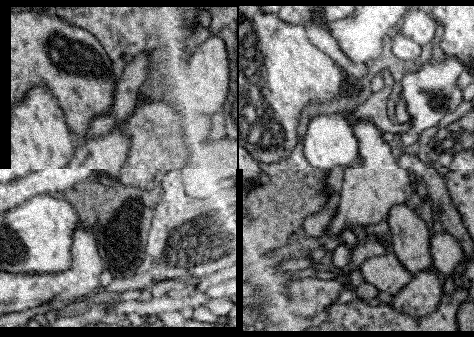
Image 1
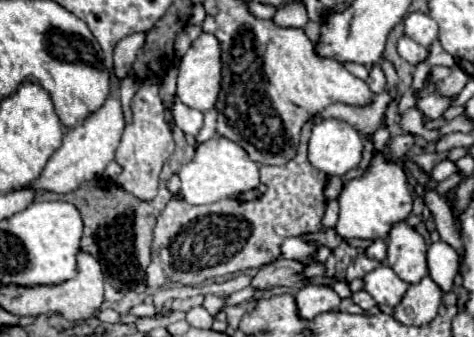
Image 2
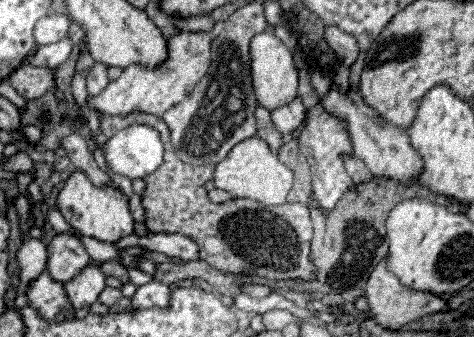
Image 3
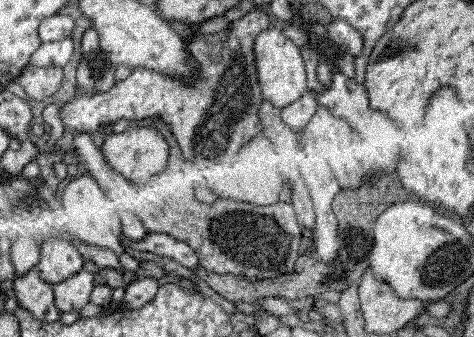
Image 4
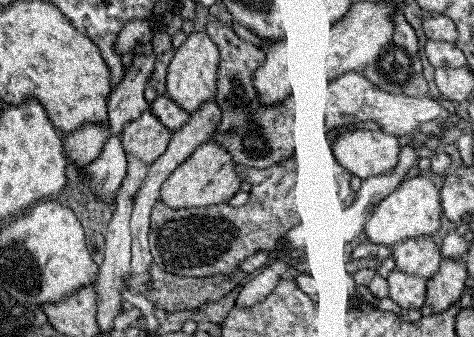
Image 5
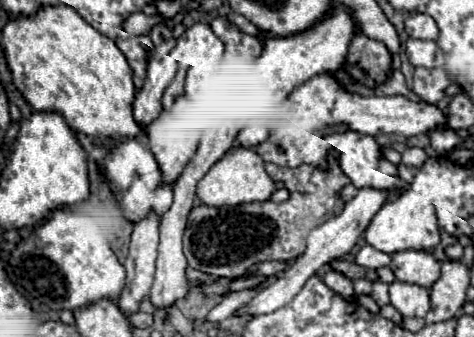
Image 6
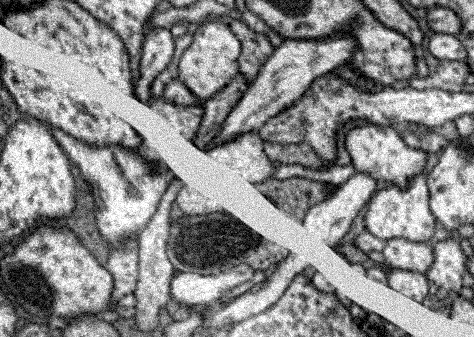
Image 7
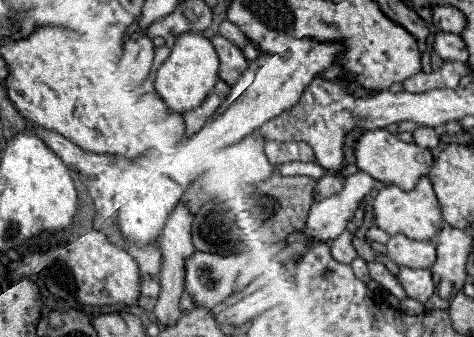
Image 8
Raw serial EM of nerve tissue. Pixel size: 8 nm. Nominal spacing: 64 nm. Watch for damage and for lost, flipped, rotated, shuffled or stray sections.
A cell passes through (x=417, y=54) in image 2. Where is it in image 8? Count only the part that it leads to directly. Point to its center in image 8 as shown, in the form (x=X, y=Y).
(x=450, y=47)

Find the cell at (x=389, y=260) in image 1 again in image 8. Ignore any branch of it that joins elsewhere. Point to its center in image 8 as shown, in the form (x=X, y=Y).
(x=418, y=283)

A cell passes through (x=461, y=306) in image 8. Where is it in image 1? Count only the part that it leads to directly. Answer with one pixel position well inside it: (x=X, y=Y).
(x=471, y=321)

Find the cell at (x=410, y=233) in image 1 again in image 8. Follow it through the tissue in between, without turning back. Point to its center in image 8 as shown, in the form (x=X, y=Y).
(x=409, y=254)

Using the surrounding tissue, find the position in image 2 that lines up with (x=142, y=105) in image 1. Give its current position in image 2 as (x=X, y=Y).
(x=129, y=93)

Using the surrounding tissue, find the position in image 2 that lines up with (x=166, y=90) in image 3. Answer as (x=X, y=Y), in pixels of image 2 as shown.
(x=307, y=90)

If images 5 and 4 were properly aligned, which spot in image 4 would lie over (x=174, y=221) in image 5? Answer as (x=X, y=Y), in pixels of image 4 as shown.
(x=264, y=217)

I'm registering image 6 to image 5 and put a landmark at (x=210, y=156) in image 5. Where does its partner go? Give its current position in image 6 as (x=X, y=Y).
(x=239, y=157)

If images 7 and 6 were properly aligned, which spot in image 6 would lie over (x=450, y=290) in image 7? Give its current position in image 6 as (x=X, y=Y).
(x=454, y=307)

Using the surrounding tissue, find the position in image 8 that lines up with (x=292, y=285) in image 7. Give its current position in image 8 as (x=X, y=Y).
(x=304, y=261)

